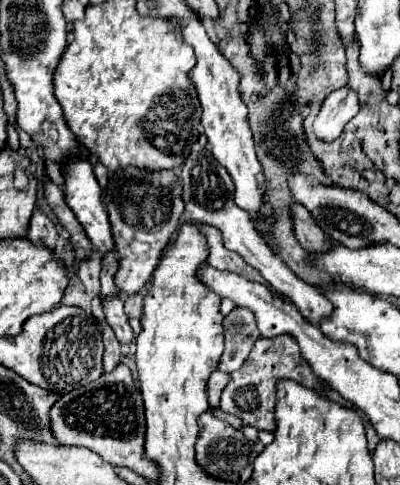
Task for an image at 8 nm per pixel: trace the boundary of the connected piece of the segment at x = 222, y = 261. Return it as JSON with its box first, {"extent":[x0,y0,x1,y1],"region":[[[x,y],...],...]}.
{"extent":[196,222,252,272],"region":[[[196,222],[196,226],[206,236],[206,242],[208,242],[208,264],[210,266],[216,266],[218,270],[232,270],[232,272],[252,270],[252,268],[246,266],[246,262],[240,256],[232,254],[232,250],[228,250],[224,246],[224,242],[220,242],[220,232],[214,226],[204,226],[202,222]]]}

